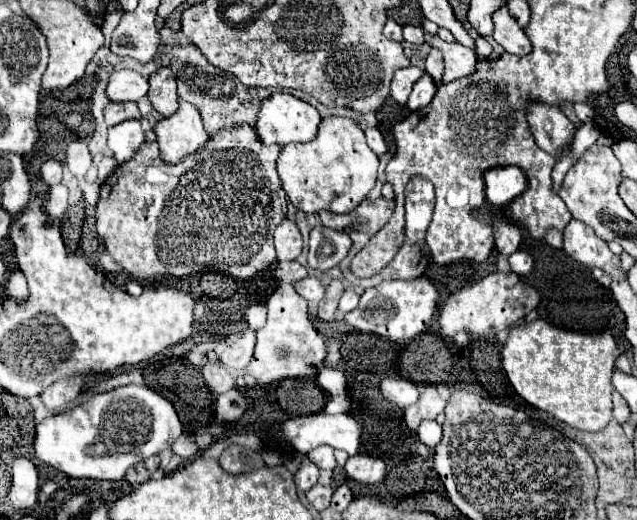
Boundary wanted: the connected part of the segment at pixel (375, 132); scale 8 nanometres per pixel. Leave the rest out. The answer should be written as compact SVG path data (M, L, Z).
M377 127L369 128L364 133L367 144L372 151L375 151L377 156L381 156L388 151L385 139Z

